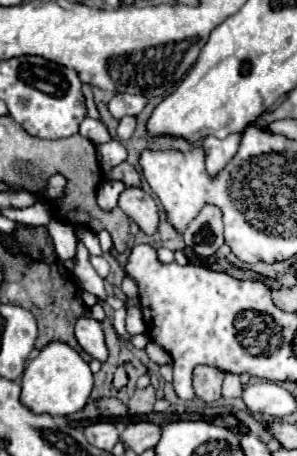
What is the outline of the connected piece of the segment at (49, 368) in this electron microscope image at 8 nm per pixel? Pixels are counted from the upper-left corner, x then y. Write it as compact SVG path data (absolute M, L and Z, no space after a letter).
M52 342L40 354L28 362L22 378L22 404L34 414L68 416L84 408L92 390L90 366L80 358L80 354L64 342Z

